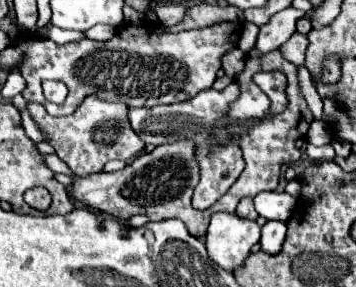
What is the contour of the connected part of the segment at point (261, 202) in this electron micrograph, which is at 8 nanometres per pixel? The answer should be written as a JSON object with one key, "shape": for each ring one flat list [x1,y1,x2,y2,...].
{"shape":[[267,191,261,195,253,197,255,201,255,209,261,217,265,219,281,219,287,221,295,209,295,199,287,193,275,193,275,191]]}

